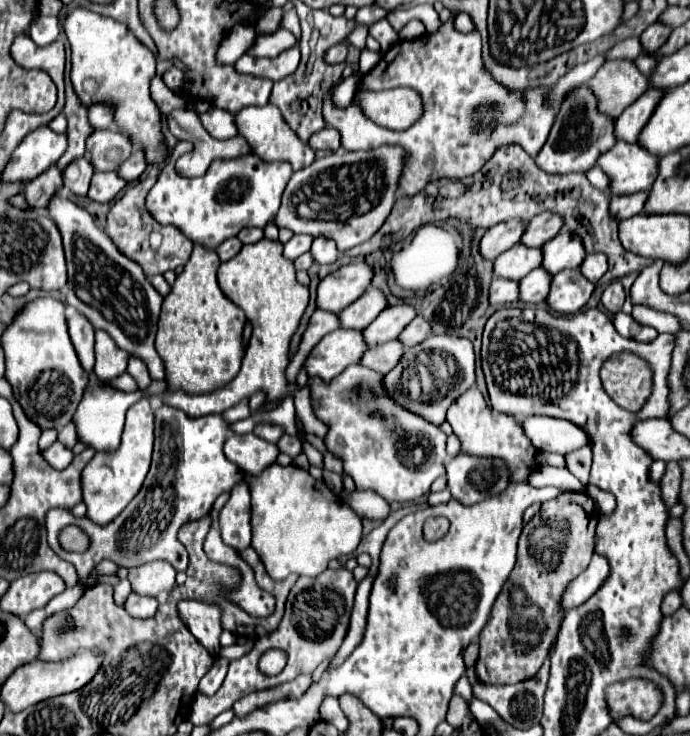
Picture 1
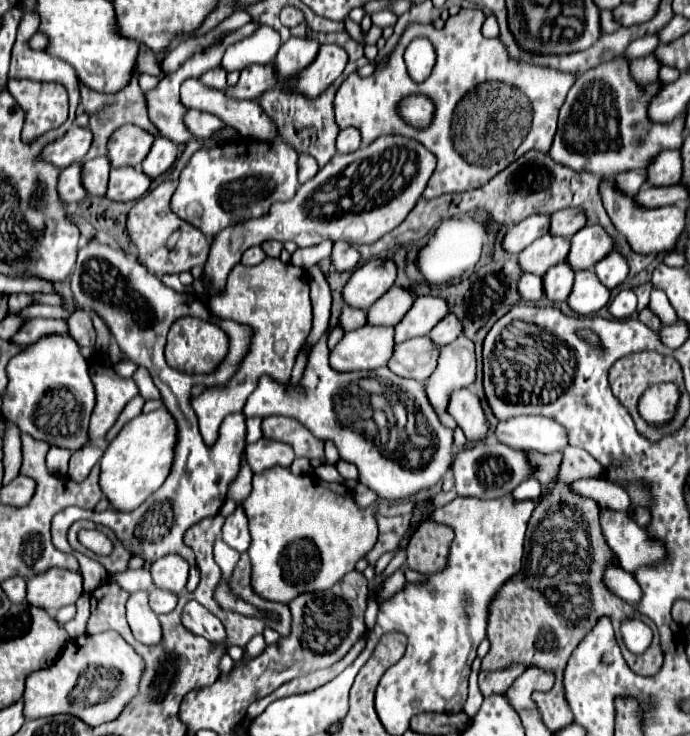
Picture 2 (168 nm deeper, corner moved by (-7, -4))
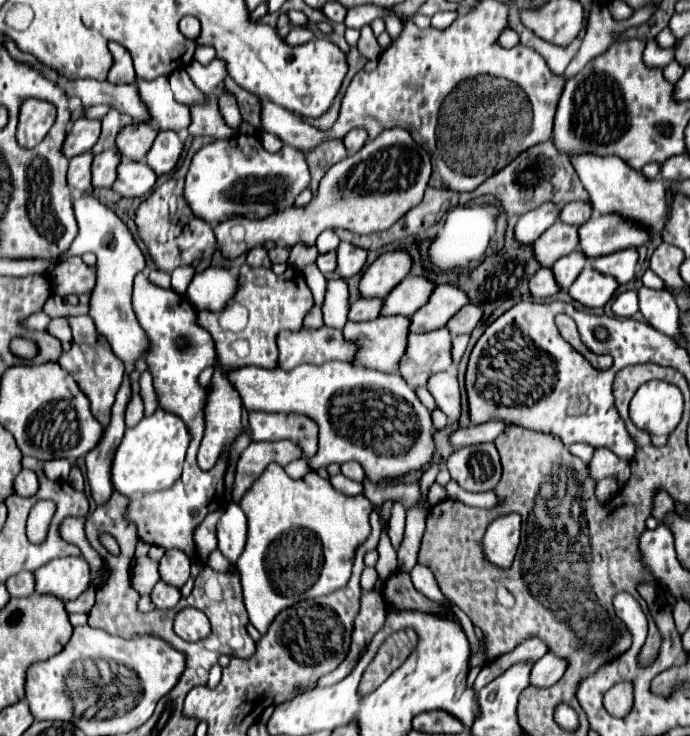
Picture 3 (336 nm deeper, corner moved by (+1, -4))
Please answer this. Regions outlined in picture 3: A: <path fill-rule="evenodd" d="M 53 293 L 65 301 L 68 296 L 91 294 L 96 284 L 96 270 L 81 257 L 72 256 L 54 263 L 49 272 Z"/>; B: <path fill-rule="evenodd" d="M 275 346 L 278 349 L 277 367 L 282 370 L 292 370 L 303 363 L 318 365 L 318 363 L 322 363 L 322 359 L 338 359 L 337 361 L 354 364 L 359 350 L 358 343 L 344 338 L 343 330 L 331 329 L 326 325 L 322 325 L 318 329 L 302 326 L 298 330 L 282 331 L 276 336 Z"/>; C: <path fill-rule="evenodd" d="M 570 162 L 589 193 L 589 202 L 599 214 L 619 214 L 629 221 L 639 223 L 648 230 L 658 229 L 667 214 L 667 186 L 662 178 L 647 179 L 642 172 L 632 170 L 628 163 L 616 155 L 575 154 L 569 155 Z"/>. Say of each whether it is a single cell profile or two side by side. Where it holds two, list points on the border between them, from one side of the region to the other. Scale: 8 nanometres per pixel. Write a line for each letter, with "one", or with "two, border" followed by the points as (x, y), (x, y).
A: one
B: one
C: one

